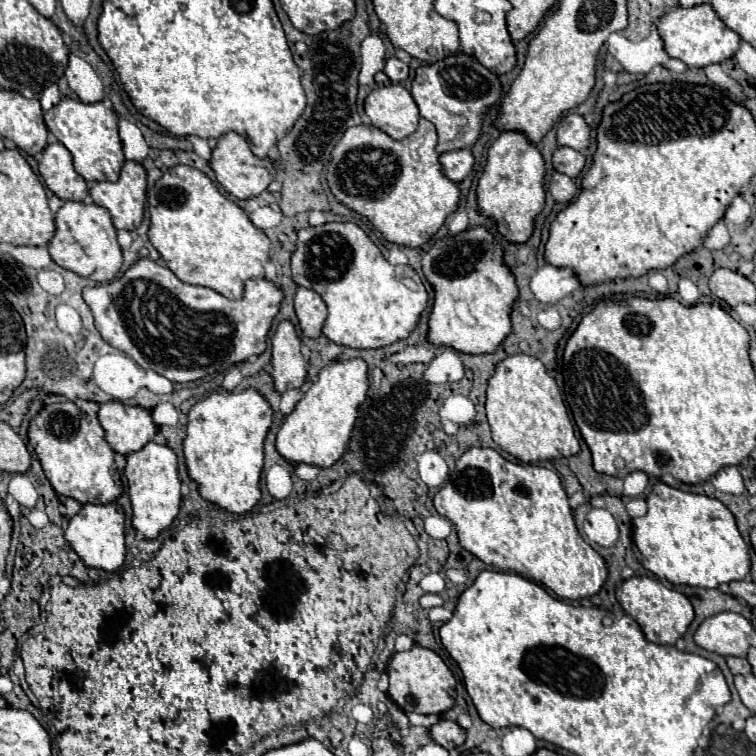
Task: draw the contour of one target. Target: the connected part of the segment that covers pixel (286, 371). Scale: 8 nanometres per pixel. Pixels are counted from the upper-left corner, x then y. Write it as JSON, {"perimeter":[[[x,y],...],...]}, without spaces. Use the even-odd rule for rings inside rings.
{"perimeter":[[[288,320],[280,322],[270,340],[272,340],[272,380],[276,392],[284,394],[288,390],[298,390],[306,378],[306,362],[300,354],[300,340],[294,332],[294,326]]]}

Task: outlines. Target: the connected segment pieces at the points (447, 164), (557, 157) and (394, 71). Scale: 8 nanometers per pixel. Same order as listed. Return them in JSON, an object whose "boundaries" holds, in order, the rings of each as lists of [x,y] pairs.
{"boundaries":[[[[462,148],[462,150],[440,154],[442,174],[446,178],[450,178],[452,182],[462,182],[470,174],[472,164],[474,164],[474,158],[472,158],[470,148]]],[[[556,148],[552,154],[552,166],[556,172],[566,174],[570,178],[576,178],[580,174],[580,170],[584,168],[586,158],[584,154],[572,150],[572,148]]],[[[388,58],[386,60],[386,66],[384,66],[384,74],[394,80],[394,82],[402,82],[408,78],[408,72],[410,72],[410,66],[404,64],[402,60],[398,58]]]]}

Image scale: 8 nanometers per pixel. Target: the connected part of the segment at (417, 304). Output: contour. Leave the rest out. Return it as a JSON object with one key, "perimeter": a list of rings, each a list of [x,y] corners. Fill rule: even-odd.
{"perimeter":[[[332,222],[300,230],[296,250],[292,252],[292,280],[298,286],[310,288],[322,296],[328,306],[328,318],[322,326],[322,334],[334,344],[350,348],[382,348],[396,340],[408,338],[408,334],[416,328],[420,314],[428,306],[428,292],[422,286],[420,276],[410,266],[390,266],[366,232],[352,222]],[[406,276],[418,284],[418,290],[410,290],[404,284]]]}

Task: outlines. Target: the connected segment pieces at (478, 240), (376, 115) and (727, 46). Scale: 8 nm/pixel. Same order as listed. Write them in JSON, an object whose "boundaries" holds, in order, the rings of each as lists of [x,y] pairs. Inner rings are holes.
{"boundaries":[[[[486,228],[464,230],[454,238],[438,240],[422,258],[422,272],[434,290],[434,304],[428,318],[426,340],[434,346],[454,348],[462,354],[494,352],[510,334],[510,310],[518,298],[518,288],[510,268],[502,262],[502,242]]],[[[402,84],[378,86],[364,100],[370,124],[394,140],[404,140],[418,128],[418,106]]],[[[700,4],[694,8],[674,8],[666,12],[658,22],[656,30],[664,42],[664,50],[670,58],[682,60],[688,68],[704,68],[714,62],[724,62],[734,56],[736,48],[740,46],[740,36],[724,26],[718,20],[710,4]]]]}

